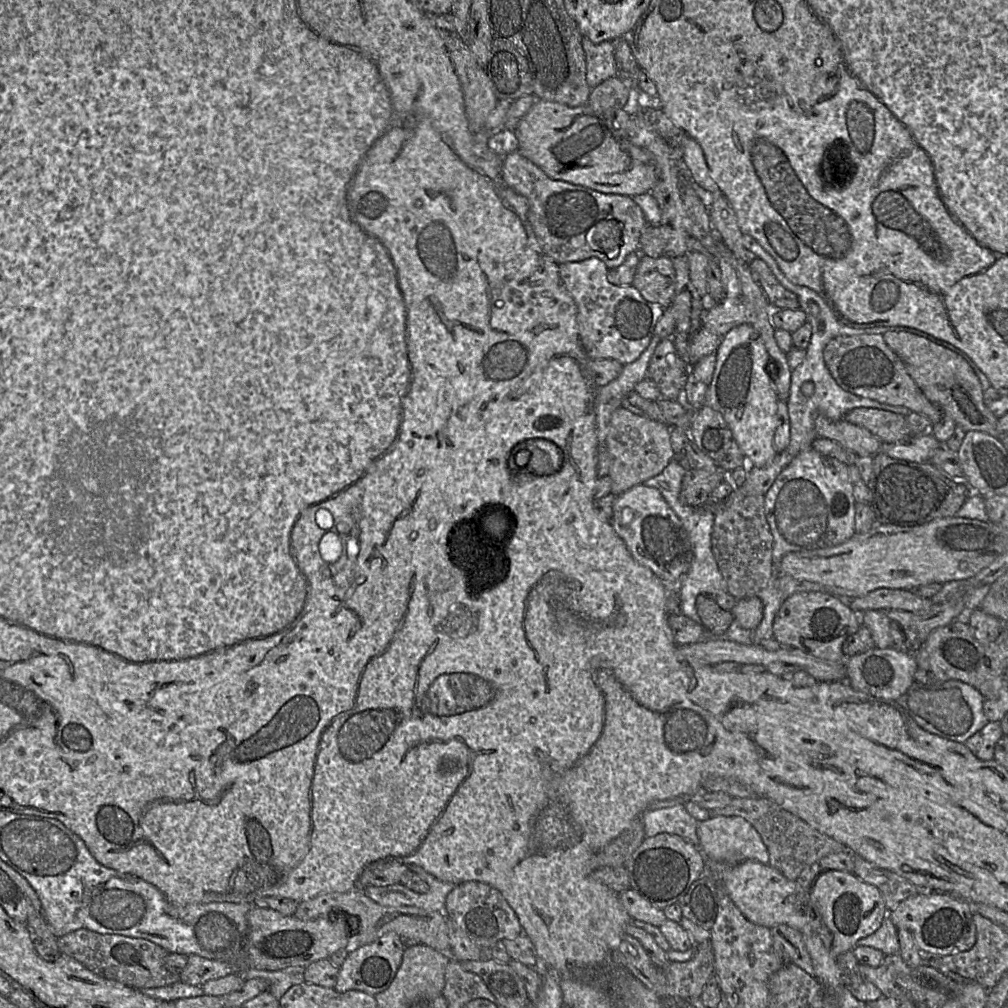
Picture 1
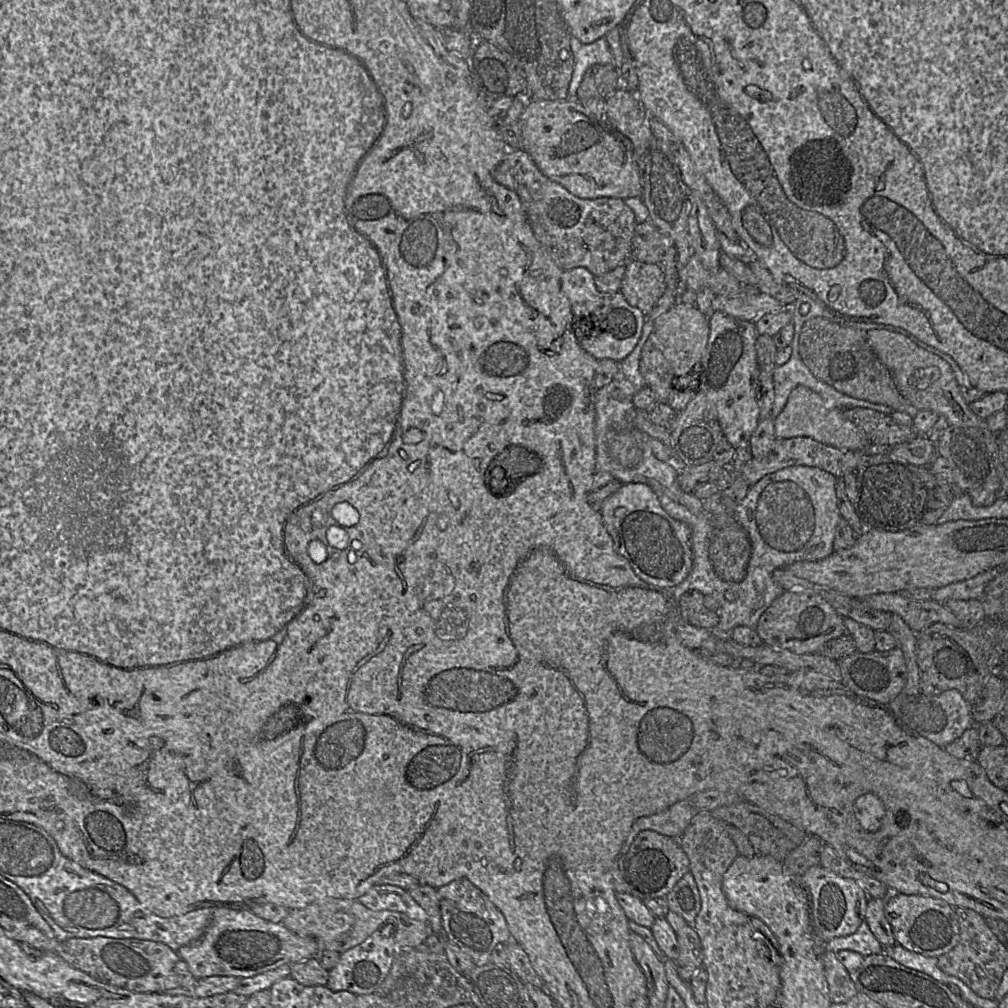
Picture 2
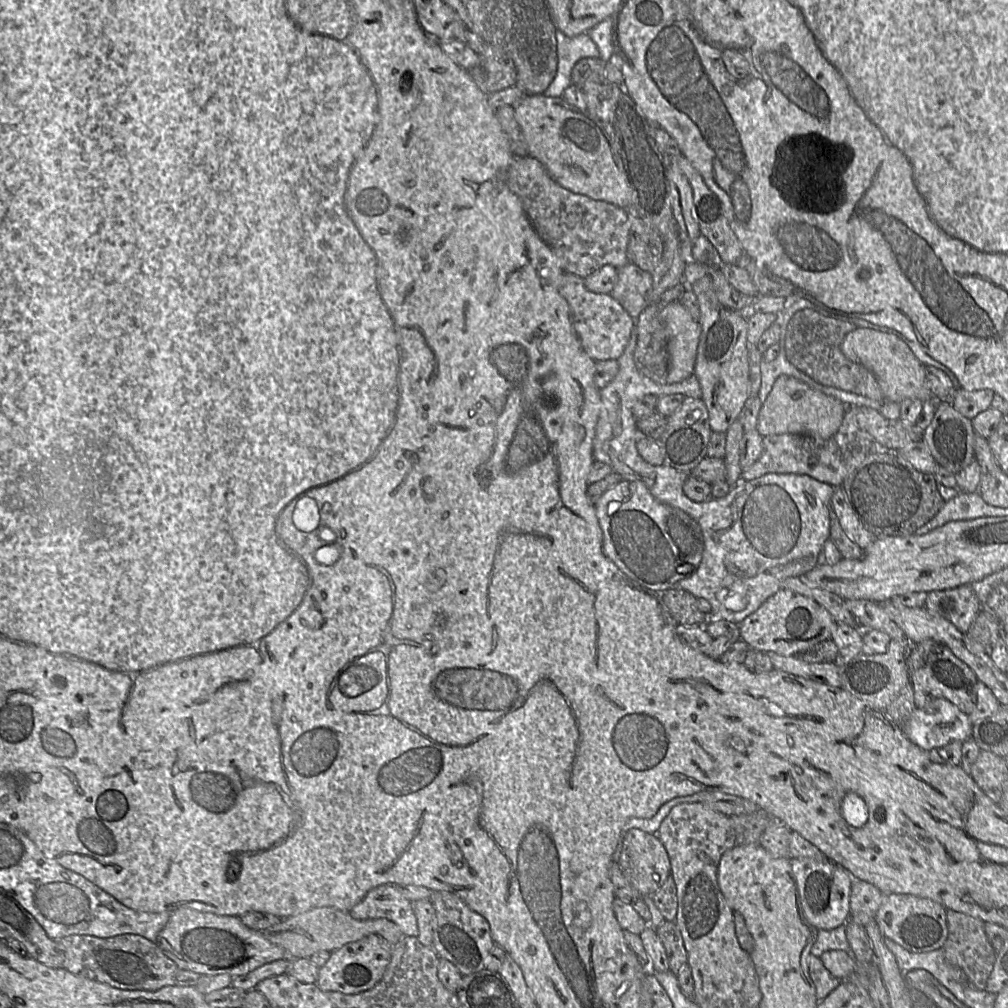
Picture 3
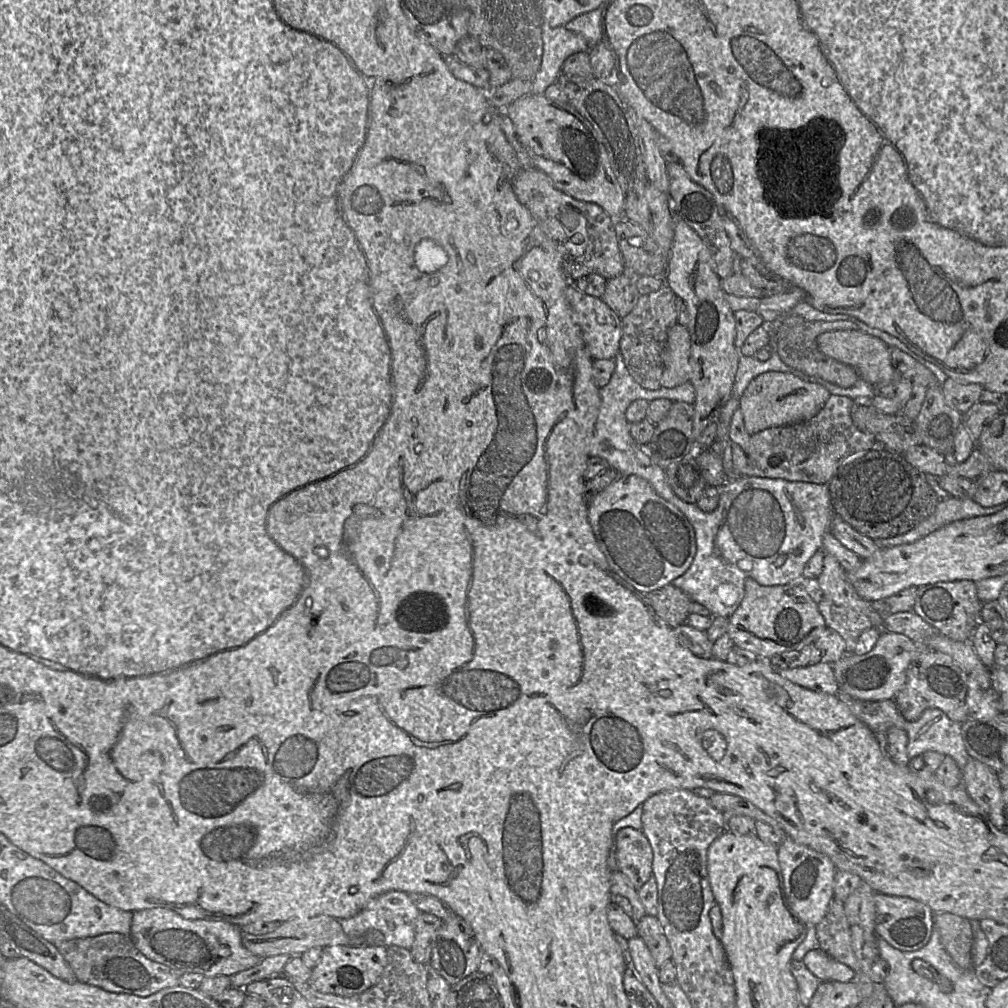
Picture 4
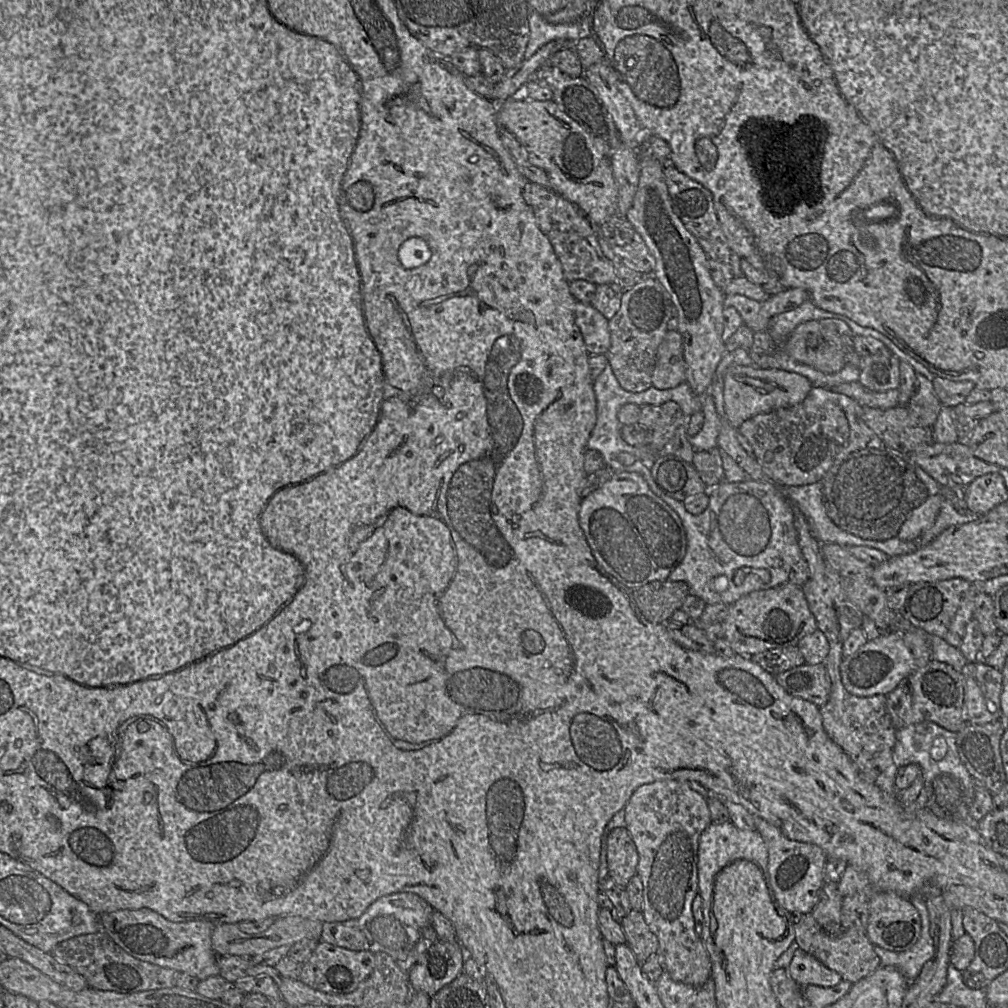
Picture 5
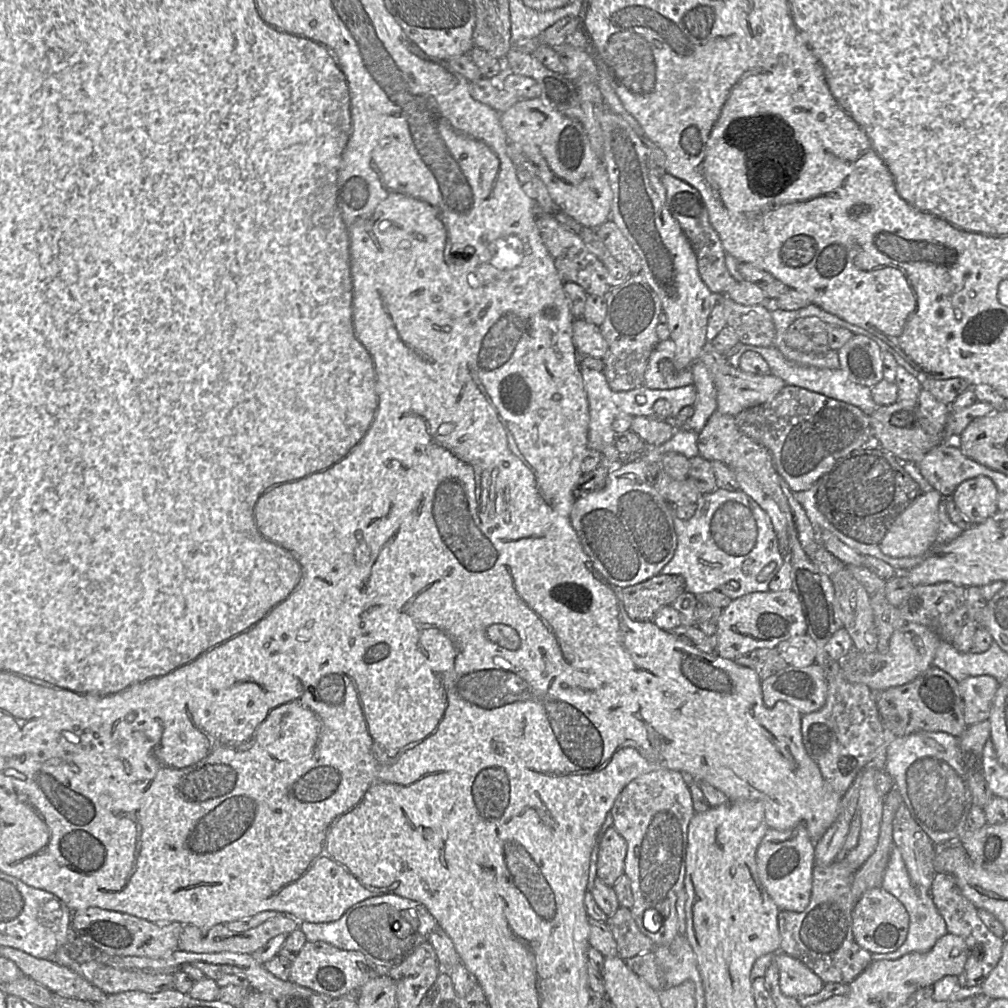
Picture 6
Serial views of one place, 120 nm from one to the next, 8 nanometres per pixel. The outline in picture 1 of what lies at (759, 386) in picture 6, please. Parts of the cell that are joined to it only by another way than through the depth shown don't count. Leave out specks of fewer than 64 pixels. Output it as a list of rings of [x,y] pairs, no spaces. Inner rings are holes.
[[[818,416],[815,430],[819,437],[835,441],[858,456],[874,456],[882,446],[881,441],[869,431],[845,419],[831,421],[825,416]]]

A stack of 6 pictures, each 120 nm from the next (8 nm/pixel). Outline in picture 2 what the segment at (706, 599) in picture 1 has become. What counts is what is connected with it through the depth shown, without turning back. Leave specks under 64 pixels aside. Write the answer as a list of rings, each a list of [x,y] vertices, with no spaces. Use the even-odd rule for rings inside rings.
[[[687,591],[678,602],[678,611],[681,619],[689,624],[712,630],[719,623],[719,615],[708,610],[704,605],[704,595],[697,591]]]

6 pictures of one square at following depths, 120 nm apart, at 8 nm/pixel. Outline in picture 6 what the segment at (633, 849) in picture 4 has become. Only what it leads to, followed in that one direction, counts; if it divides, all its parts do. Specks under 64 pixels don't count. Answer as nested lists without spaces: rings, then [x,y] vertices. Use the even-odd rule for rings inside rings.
[[[612,826],[604,833],[600,842],[597,859],[597,878],[607,886],[613,887],[624,875],[627,844]]]

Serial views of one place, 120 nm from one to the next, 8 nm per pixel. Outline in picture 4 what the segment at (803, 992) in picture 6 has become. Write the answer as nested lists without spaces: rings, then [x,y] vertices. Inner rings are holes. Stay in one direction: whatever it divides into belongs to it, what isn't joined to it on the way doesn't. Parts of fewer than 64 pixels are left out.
[[[813,949],[802,959],[806,967],[822,981],[848,982],[855,980],[856,972],[835,960],[821,949]]]

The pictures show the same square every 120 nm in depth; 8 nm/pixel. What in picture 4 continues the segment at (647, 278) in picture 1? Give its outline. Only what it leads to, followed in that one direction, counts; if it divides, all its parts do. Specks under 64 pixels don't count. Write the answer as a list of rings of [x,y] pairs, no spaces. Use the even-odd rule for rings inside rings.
[[[628,271],[607,280],[601,299],[621,319],[631,312],[641,296],[636,287],[636,277]]]

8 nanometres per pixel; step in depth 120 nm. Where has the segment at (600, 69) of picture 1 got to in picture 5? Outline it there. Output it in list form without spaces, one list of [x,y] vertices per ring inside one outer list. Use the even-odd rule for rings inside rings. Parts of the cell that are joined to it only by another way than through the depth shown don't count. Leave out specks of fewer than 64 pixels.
[[[528,9],[529,41],[525,52],[525,59],[532,57],[544,44],[554,41],[569,41],[570,45],[583,37],[579,22],[553,23],[546,20],[537,11]]]

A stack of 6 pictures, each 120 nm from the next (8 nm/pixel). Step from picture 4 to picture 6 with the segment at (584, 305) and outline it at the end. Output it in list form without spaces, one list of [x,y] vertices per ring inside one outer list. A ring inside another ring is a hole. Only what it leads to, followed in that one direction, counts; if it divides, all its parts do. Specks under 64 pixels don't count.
[[[574,318],[573,341],[580,357],[590,356],[603,360],[607,342],[599,326],[588,323],[582,318]]]

